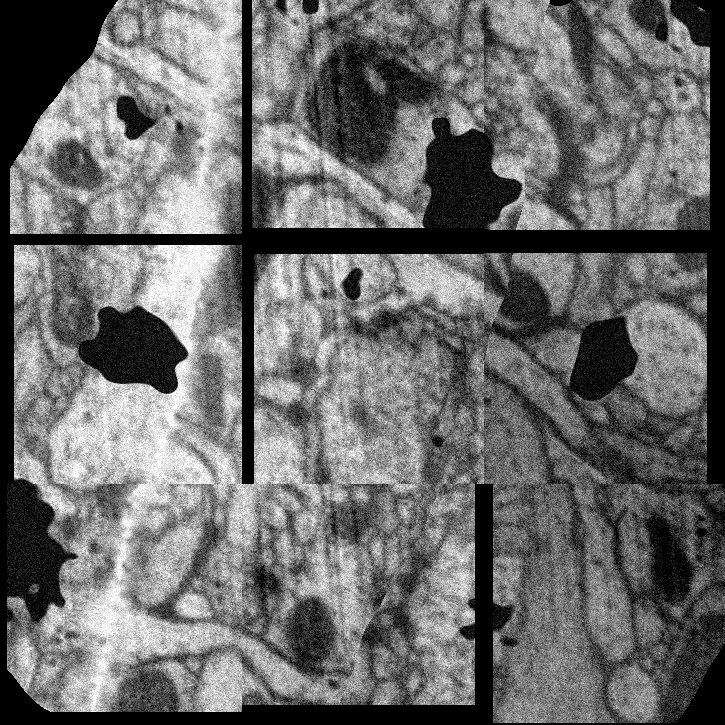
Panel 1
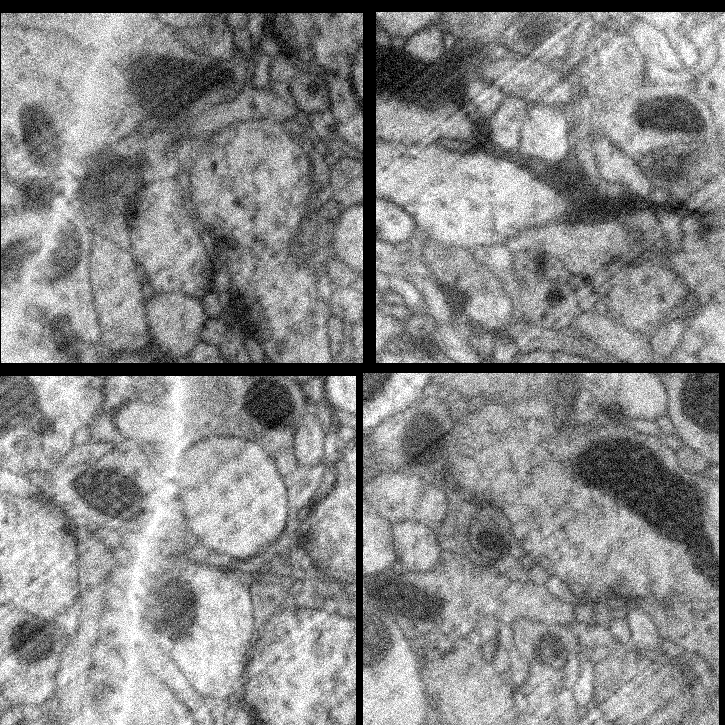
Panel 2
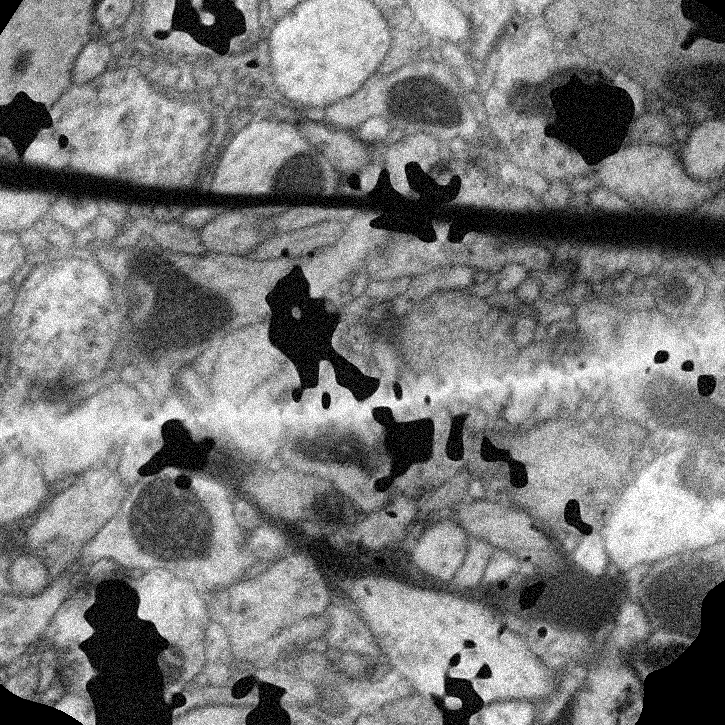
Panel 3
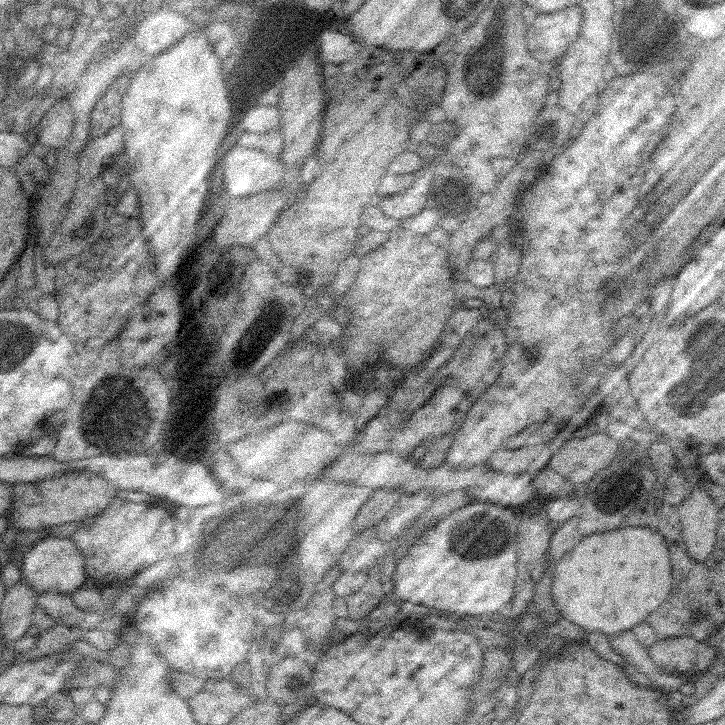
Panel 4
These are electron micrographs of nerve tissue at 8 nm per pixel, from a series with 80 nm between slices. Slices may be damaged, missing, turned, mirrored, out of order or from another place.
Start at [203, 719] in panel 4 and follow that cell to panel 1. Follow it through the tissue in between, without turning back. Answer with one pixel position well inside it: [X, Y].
[438, 3]

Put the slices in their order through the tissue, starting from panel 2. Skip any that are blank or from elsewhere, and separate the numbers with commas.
2, 3, 4, 1

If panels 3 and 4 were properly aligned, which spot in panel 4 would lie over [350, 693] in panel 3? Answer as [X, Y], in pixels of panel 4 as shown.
[83, 173]

